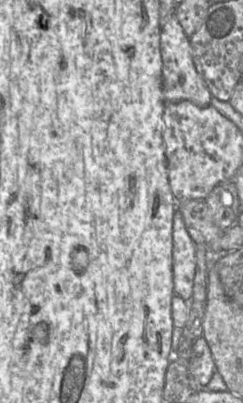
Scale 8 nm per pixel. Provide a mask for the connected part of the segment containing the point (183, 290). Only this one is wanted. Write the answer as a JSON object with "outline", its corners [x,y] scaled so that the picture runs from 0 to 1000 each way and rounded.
{"outline":[[[724,521],[708,556],[708,682],[716,727],[770,744],[794,730],[794,705],[807,677],[807,610],[782,591],[745,529]]]}

